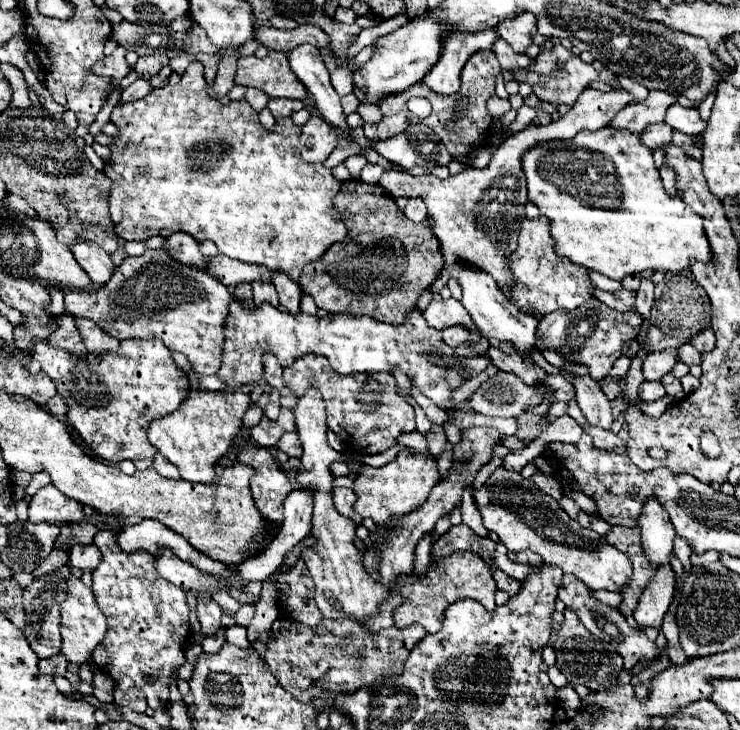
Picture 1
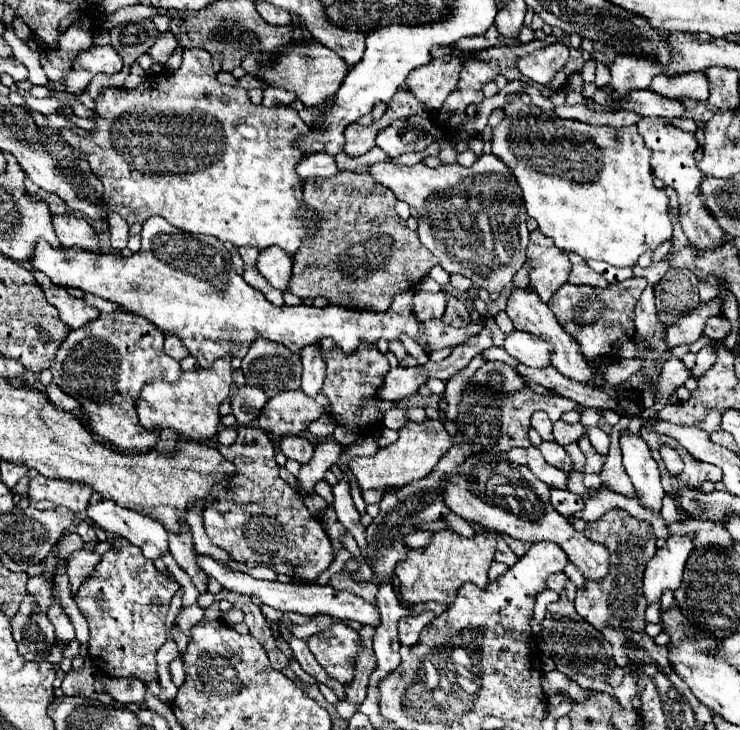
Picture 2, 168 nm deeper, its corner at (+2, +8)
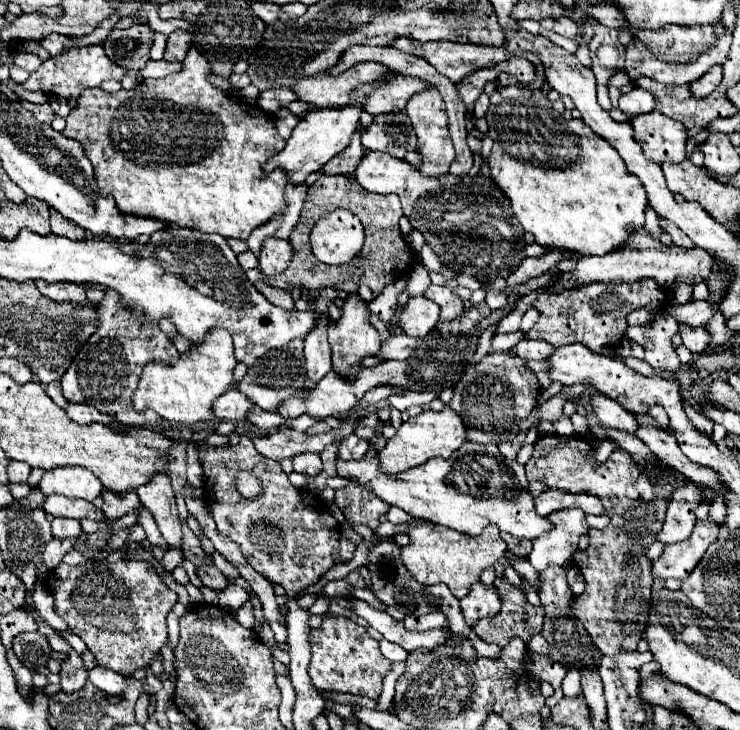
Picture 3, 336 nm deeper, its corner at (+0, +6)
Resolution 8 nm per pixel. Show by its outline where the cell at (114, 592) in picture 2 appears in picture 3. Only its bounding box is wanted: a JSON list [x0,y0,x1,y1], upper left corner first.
[45,550,177,676]

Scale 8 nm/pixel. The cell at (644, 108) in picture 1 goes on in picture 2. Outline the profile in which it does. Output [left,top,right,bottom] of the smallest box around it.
[649,72,709,100]

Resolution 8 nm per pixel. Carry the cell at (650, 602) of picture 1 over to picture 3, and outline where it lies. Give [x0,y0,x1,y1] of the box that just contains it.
[653,518,719,578]

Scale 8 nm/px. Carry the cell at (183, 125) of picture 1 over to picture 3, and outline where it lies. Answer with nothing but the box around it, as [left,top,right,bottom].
[63,56,285,240]

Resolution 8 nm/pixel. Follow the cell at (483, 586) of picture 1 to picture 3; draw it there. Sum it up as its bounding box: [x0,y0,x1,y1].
[401,524,507,598]

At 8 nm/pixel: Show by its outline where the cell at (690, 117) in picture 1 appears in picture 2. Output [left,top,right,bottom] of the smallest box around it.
[621,90,685,118]

